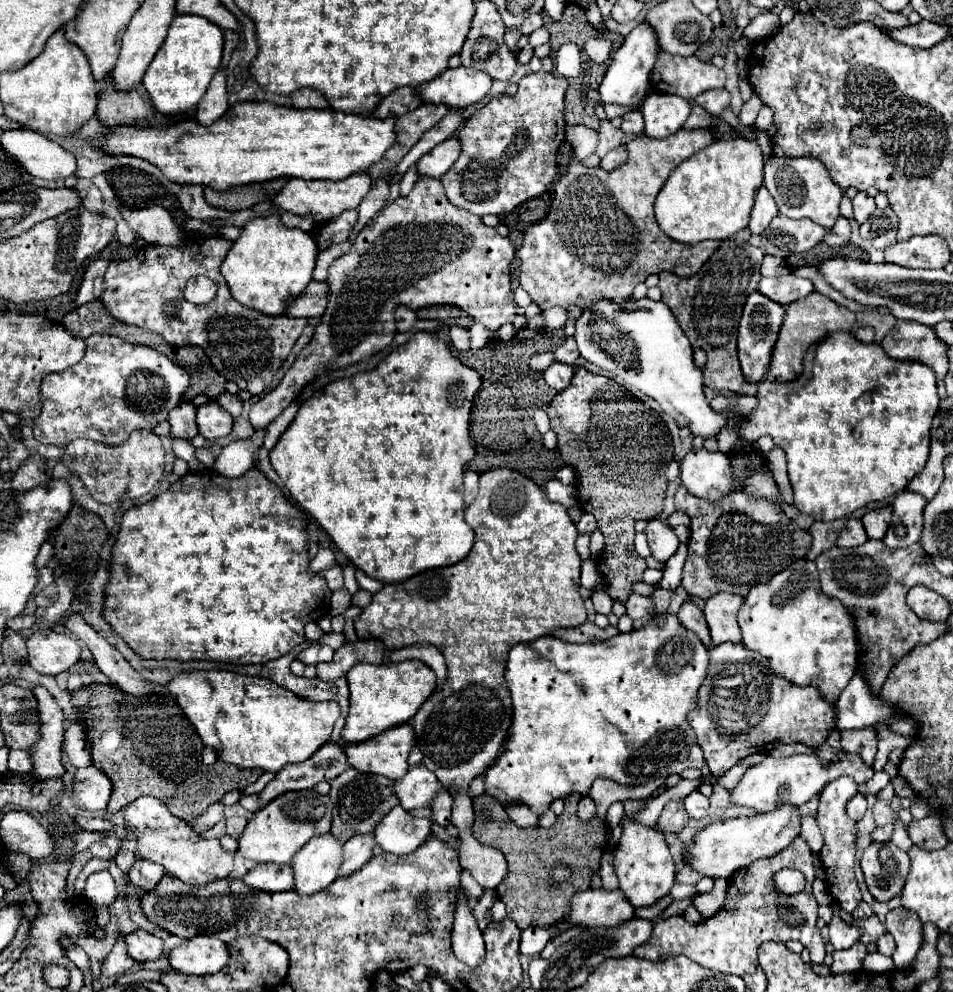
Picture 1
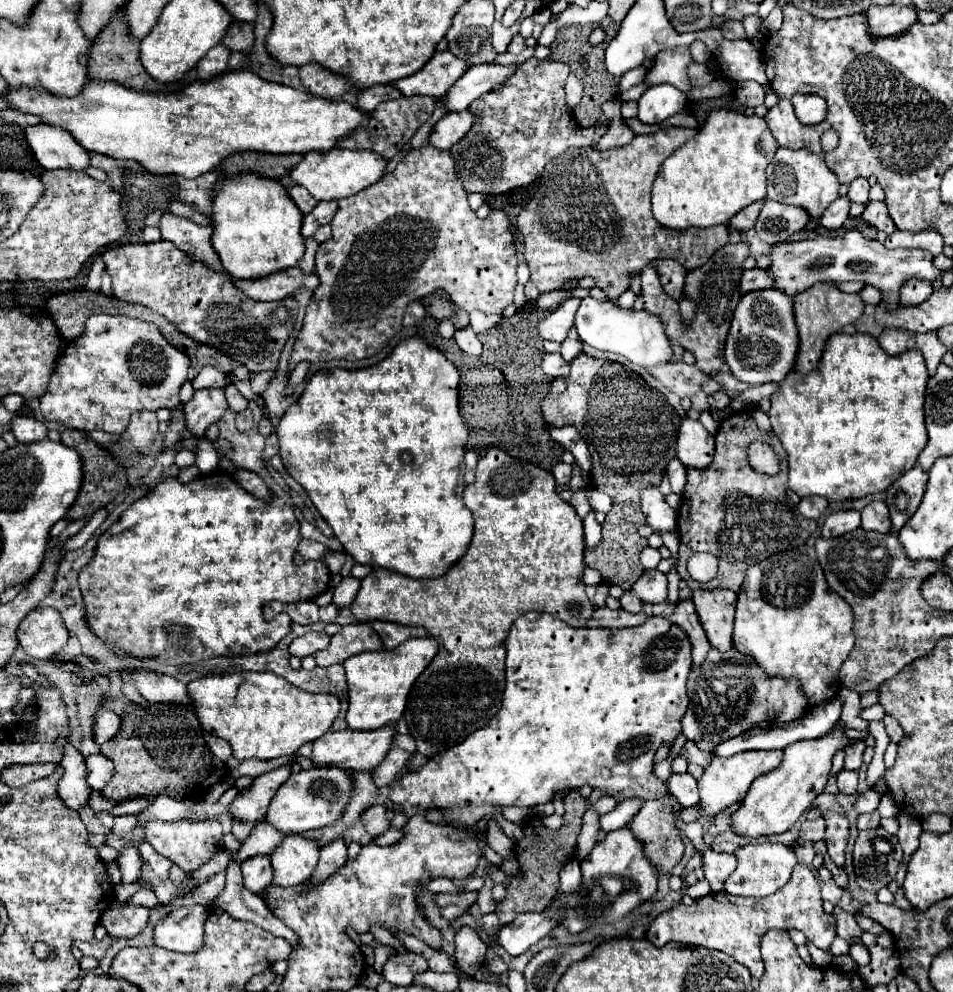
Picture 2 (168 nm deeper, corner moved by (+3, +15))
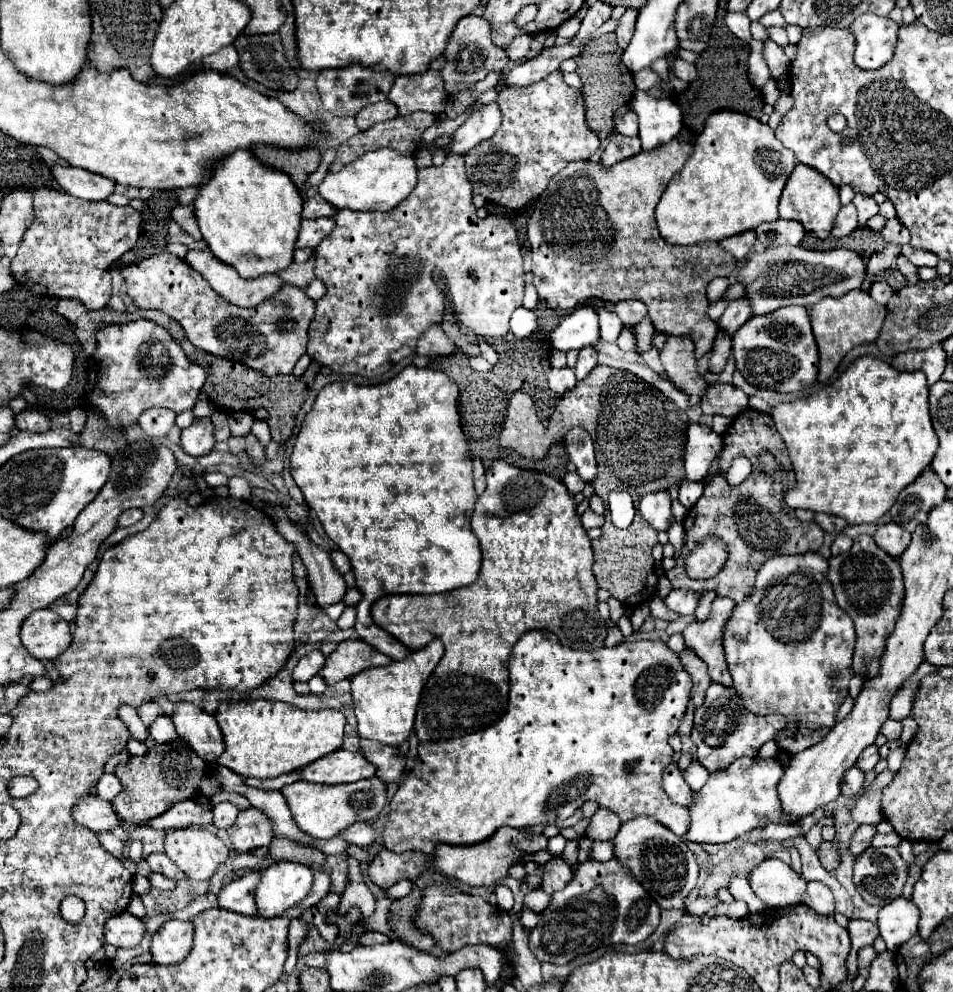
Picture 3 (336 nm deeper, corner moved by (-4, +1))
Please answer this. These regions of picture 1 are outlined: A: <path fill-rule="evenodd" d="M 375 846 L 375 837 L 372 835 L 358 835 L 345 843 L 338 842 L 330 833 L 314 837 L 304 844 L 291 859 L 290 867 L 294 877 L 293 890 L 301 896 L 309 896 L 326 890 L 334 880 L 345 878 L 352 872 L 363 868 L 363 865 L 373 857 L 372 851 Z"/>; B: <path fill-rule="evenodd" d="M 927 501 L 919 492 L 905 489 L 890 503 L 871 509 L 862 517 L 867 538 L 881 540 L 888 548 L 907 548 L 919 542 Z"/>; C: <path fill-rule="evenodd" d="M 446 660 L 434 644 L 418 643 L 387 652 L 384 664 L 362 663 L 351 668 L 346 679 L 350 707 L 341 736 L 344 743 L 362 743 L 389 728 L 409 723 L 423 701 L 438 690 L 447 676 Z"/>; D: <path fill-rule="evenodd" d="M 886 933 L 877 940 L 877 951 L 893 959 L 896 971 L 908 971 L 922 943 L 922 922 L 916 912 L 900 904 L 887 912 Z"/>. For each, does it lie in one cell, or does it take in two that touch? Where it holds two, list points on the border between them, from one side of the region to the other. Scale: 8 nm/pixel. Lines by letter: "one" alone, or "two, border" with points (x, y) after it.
A: two, border (343, 843), (341, 859), (336, 872), (337, 878)
B: two, border (890, 502), (891, 517), (882, 540)
C: two, border (387, 660), (396, 663), (407, 658), (418, 659), (434, 673), (439, 683)
D: two, border (886, 932), (894, 940), (894, 948), (890, 956)

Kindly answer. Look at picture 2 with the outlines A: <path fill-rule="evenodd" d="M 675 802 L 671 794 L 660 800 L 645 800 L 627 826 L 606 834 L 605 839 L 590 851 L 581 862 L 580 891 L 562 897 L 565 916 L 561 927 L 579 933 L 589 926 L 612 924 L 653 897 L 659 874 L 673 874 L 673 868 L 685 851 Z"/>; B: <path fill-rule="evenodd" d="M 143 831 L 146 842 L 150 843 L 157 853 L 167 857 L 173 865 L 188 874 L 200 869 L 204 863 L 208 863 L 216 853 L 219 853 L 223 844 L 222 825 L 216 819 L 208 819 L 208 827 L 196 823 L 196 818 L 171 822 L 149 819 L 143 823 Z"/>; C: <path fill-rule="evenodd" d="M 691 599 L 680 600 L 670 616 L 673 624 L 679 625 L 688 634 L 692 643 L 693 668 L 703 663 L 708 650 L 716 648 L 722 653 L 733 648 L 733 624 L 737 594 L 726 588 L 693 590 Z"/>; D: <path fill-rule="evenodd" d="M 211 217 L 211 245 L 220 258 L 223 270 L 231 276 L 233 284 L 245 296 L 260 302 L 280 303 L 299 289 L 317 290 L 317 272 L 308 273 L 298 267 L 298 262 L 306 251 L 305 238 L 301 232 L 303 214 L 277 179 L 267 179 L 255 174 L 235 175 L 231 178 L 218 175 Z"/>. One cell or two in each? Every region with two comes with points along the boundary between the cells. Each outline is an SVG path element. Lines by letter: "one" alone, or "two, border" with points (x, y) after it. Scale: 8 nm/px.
A: two, border (626, 826), (632, 831), (632, 834), (644, 849), (644, 855), (659, 873)
B: one
C: two, border (691, 599), (695, 607), (696, 616), (712, 647)
D: two, border (297, 266), (280, 269), (254, 279), (231, 278)

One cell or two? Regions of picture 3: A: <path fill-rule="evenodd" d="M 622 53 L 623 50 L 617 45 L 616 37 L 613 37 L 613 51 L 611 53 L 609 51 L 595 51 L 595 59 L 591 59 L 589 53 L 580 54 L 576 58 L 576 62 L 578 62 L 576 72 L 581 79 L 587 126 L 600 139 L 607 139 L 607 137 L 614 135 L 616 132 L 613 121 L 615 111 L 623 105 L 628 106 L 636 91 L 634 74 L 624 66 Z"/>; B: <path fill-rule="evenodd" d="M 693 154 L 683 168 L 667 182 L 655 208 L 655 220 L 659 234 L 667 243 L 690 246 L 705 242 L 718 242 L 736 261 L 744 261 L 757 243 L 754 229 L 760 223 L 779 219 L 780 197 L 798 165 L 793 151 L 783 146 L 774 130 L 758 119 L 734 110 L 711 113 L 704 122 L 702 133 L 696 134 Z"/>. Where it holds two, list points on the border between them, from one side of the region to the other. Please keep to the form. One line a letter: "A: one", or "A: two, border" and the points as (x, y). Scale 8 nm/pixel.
A: one
B: two, border (753, 231), (745, 230), (739, 234), (722, 238), (718, 242)

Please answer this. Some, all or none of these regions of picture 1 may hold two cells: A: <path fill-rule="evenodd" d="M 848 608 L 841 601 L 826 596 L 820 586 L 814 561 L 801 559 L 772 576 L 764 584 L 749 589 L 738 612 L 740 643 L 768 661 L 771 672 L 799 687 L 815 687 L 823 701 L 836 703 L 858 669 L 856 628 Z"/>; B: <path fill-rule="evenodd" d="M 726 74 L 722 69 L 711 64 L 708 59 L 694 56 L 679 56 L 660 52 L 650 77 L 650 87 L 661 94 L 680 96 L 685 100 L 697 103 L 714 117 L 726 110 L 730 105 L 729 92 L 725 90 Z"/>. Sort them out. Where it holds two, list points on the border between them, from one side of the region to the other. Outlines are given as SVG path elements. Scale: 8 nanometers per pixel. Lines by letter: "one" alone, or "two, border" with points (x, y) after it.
A: one
B: two, border (724, 87), (706, 89), (700, 92), (693, 101)

